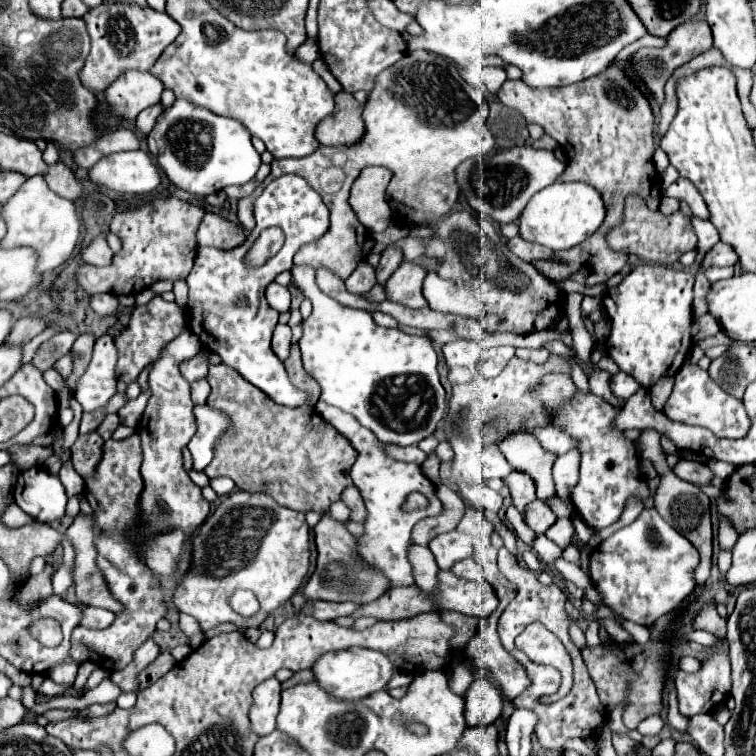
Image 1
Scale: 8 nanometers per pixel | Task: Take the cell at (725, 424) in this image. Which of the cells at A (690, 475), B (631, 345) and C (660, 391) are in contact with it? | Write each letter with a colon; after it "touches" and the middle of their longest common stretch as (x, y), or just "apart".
A: apart
B: touches (680, 367)
C: touches (670, 392)

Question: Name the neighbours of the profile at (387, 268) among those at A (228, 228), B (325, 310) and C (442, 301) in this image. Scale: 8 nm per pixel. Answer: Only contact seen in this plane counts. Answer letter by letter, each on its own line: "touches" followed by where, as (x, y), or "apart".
A: apart
B: apart
C: apart

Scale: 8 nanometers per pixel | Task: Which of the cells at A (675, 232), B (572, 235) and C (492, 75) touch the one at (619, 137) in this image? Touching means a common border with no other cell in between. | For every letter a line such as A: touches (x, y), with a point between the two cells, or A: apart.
A: touches (623, 221)
B: touches (602, 201)
C: touches (500, 86)

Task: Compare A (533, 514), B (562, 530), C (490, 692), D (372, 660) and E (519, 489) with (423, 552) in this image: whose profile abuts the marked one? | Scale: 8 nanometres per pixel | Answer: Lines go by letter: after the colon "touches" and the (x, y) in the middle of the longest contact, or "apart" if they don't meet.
A: apart
B: apart
C: apart
D: apart
E: apart

